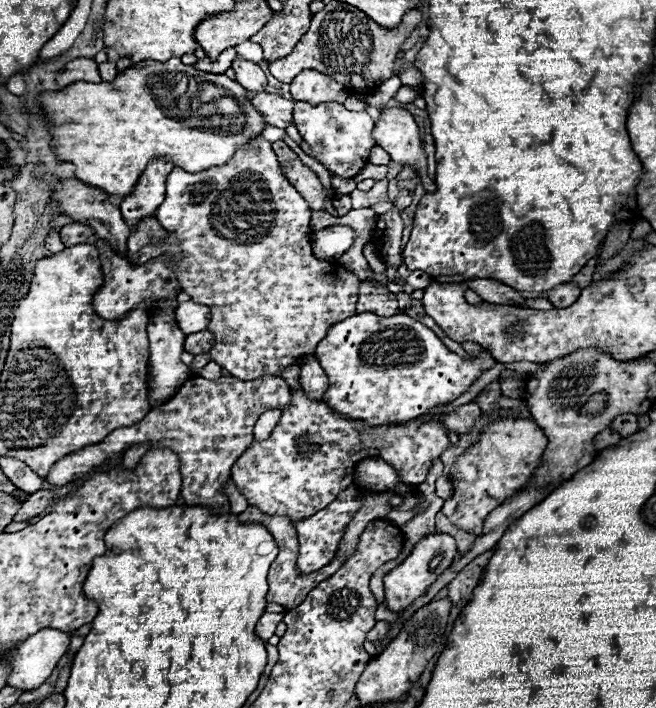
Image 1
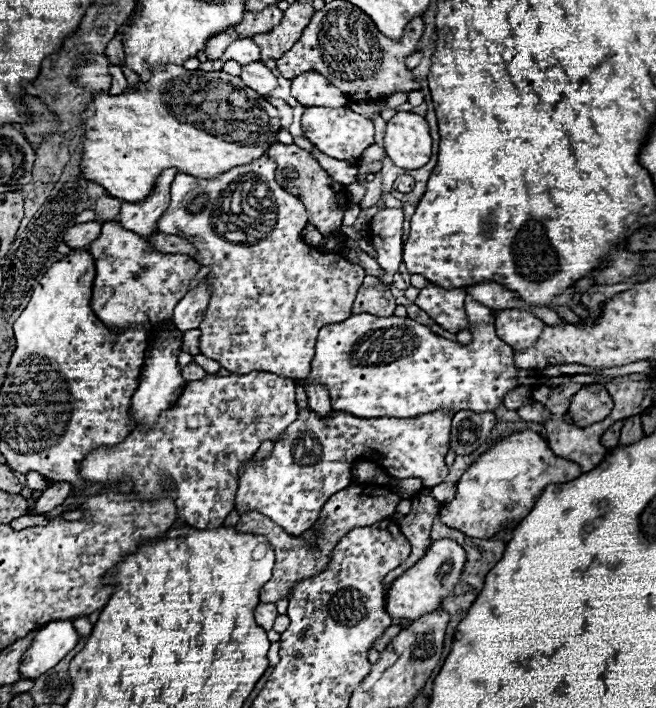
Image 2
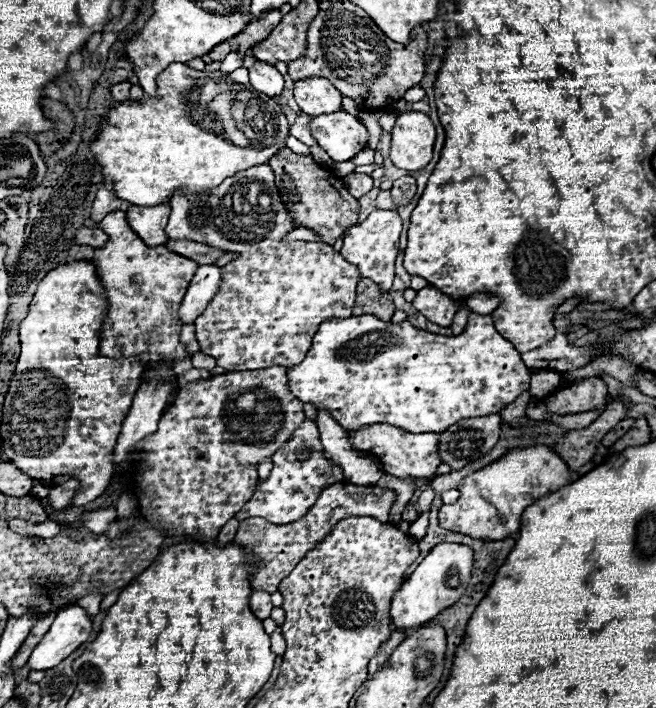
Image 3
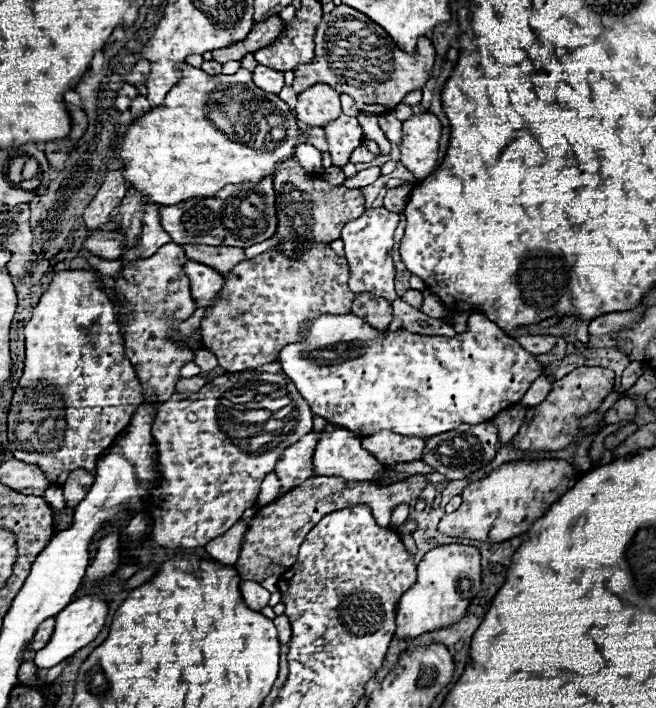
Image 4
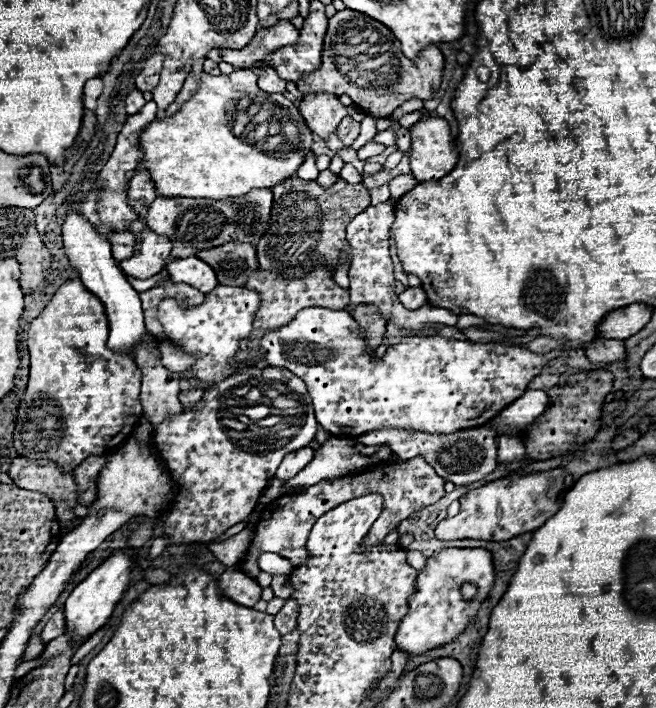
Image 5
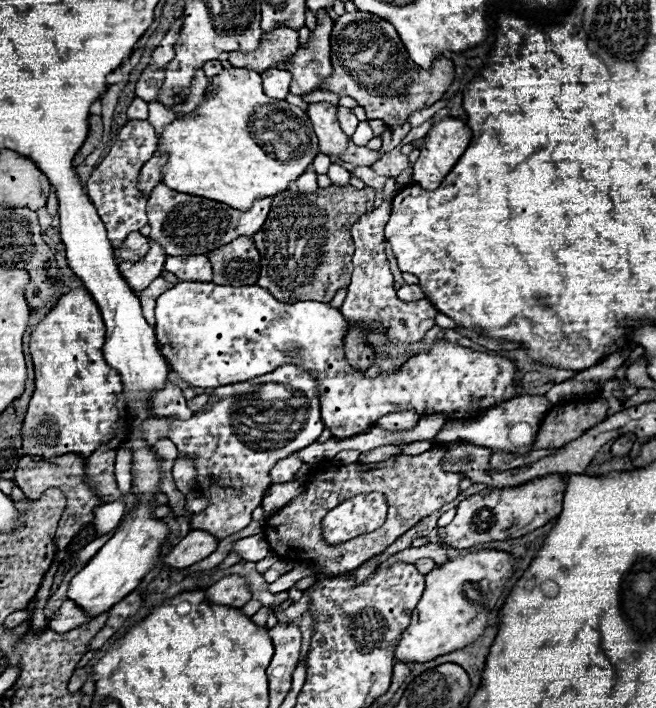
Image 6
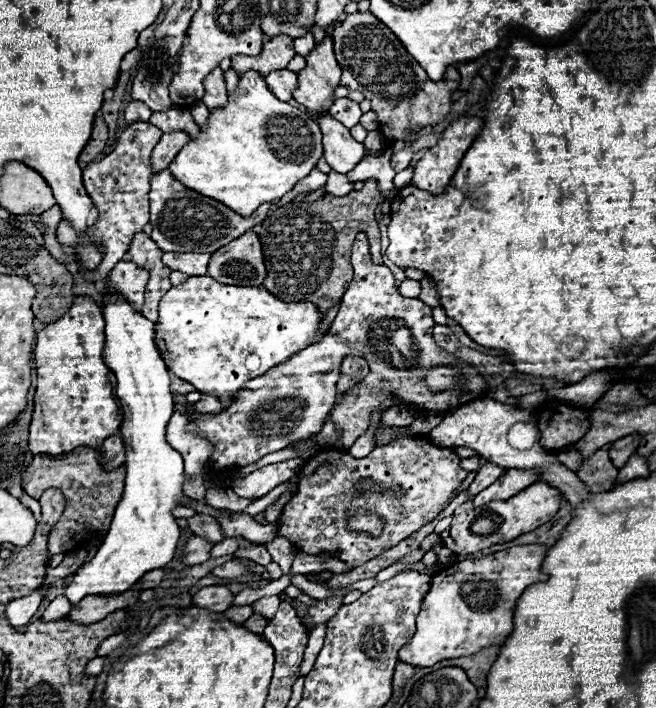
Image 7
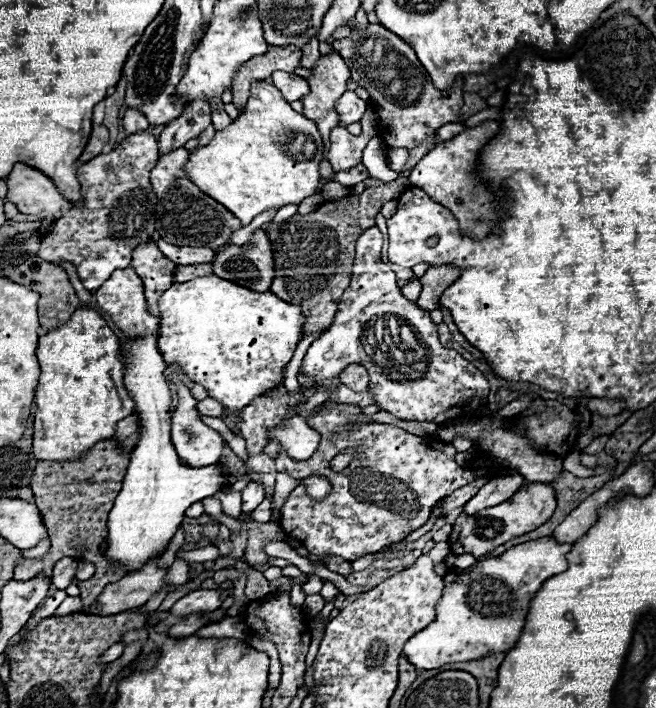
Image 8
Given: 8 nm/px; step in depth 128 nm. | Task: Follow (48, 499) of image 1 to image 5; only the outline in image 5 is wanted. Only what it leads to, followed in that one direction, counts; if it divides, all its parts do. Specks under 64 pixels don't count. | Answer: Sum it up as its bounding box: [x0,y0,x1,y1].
[74,456,106,504]

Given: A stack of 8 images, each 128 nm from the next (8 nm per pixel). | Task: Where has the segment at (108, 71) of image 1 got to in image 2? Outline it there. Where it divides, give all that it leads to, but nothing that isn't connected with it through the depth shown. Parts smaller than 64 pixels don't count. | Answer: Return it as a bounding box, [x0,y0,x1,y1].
[108,66,128,94]

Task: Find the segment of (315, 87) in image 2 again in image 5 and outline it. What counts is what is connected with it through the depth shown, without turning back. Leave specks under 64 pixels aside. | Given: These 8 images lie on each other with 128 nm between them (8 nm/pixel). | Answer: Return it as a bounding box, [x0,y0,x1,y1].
[300,92,365,140]

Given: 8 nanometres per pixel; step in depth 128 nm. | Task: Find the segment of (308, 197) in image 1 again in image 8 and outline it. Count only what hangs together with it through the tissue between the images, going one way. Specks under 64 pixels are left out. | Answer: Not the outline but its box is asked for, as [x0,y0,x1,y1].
[262,178,406,336]

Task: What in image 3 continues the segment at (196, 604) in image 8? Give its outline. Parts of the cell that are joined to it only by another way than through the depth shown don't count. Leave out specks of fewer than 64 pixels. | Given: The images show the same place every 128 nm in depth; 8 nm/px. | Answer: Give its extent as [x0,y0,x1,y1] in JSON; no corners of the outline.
[250,588,272,620]

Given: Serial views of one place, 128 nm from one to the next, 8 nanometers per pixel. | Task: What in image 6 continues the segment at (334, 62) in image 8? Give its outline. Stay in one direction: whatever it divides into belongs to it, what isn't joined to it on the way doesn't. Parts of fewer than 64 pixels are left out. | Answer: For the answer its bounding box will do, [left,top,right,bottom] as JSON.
[288,12,332,96]

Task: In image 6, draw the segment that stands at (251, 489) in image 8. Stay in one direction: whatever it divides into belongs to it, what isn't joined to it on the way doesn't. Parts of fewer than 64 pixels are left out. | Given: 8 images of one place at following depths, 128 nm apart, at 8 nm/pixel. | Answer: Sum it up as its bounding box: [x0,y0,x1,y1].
[270,456,302,484]

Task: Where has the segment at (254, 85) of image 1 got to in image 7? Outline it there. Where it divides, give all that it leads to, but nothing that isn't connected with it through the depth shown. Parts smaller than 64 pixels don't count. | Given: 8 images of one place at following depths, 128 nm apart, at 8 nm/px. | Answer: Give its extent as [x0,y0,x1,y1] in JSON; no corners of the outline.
[266,70,298,102]

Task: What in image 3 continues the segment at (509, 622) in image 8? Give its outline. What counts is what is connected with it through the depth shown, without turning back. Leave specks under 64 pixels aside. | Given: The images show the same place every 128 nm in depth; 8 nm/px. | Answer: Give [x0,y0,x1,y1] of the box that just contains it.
[390,544,472,630]

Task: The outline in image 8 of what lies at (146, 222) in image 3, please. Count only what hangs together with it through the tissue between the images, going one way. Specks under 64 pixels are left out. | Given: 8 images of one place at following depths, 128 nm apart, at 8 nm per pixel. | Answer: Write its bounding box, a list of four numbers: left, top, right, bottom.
[96,268,160,338]

